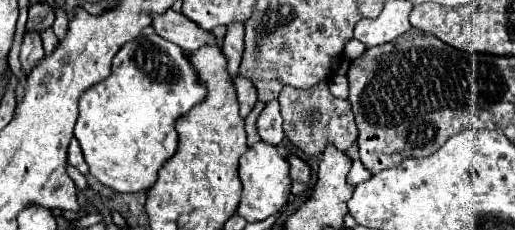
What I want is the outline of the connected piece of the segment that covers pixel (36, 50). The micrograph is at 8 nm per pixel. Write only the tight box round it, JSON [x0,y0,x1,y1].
[21,31,43,73]

